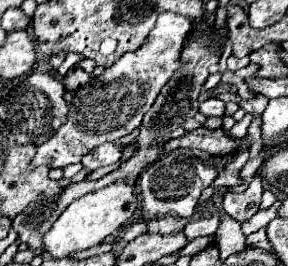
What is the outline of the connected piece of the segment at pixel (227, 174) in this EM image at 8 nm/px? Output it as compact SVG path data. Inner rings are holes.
M249 148L247 152L237 153L233 162L226 166L226 168L219 173L215 182L211 185L213 188L217 189L222 186L238 186L243 183L240 178L240 170L247 162L247 157L249 159Z

